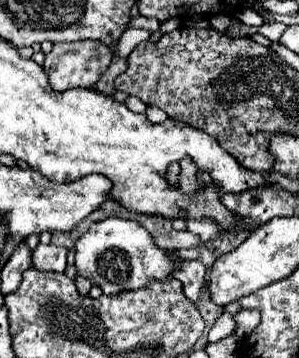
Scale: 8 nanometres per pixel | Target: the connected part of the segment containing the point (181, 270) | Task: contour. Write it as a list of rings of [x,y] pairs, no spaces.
[[[180,261],[174,269],[174,277],[178,281],[182,281],[183,293],[192,303],[198,301],[200,291],[206,285],[205,274],[206,268],[200,261],[194,261],[194,267],[190,267],[190,261]]]

